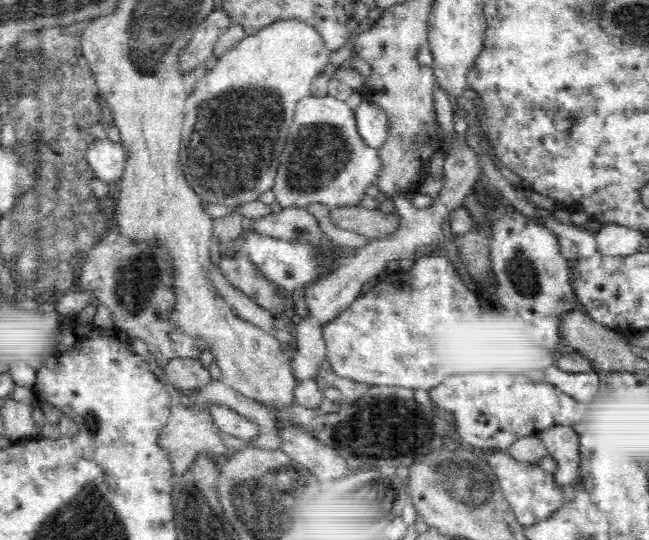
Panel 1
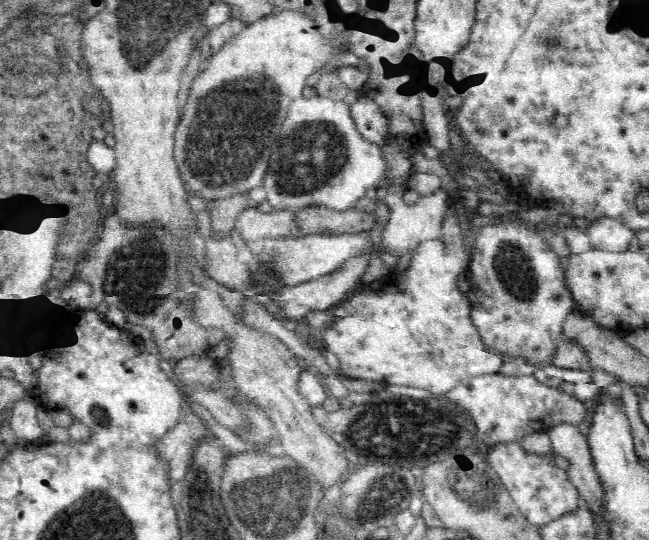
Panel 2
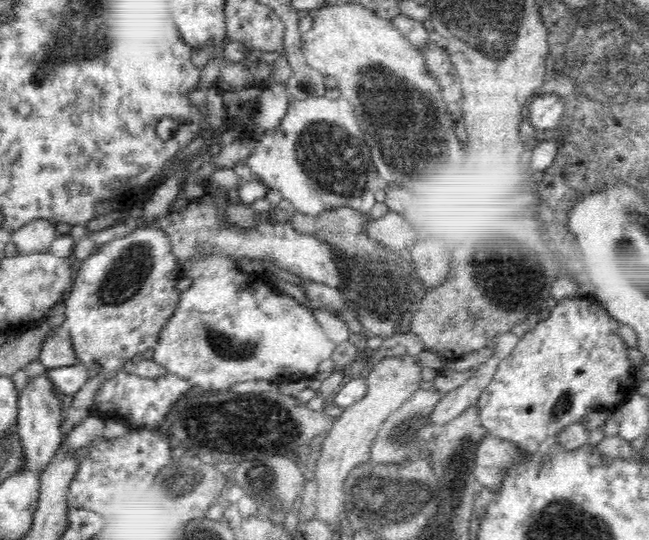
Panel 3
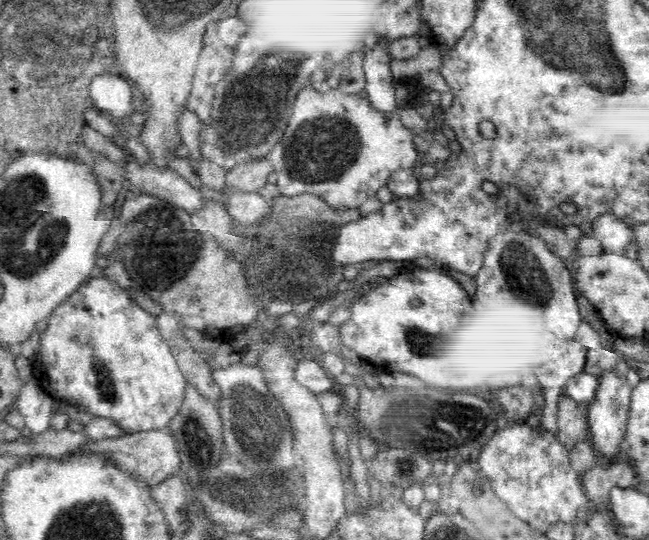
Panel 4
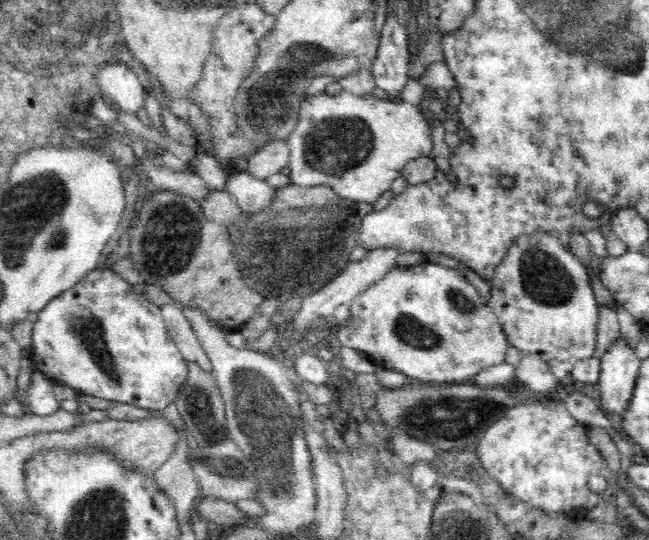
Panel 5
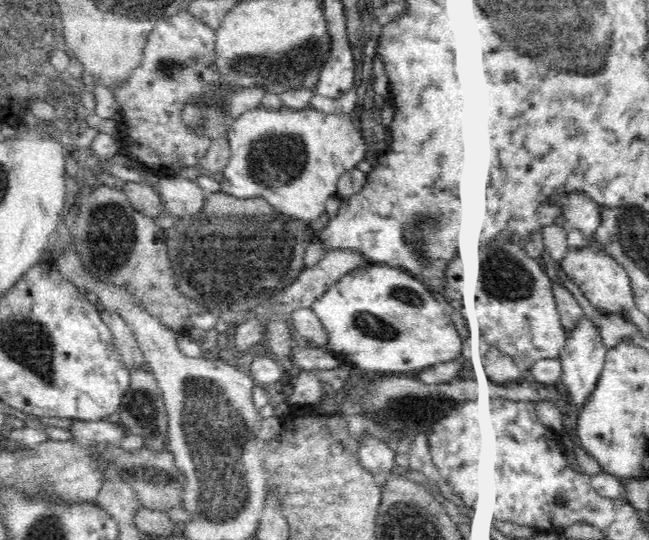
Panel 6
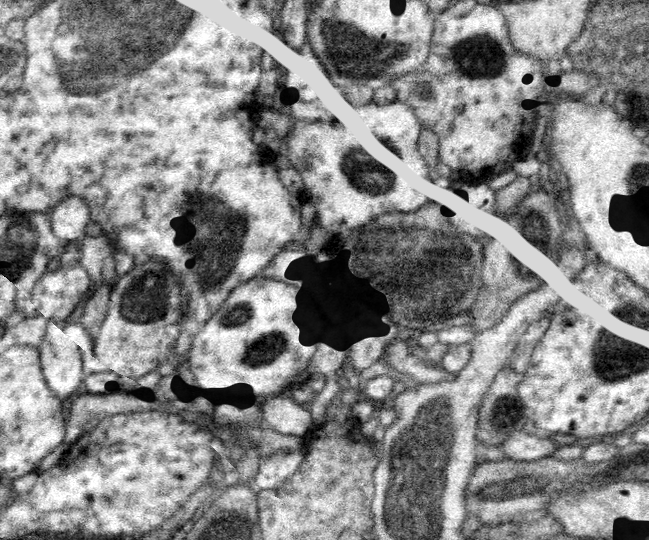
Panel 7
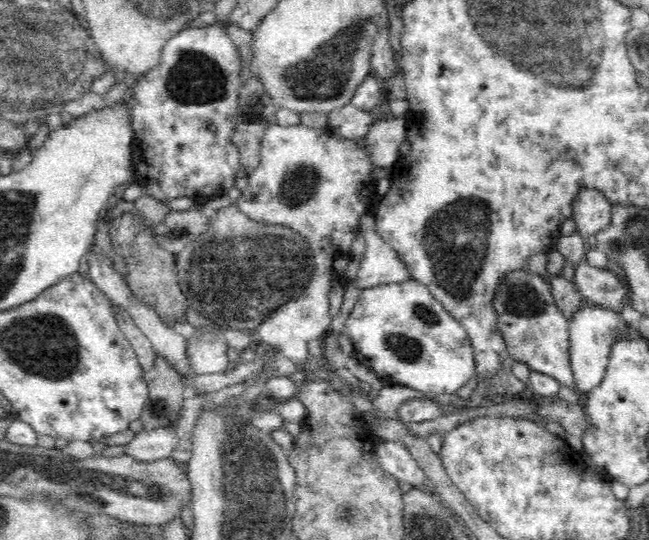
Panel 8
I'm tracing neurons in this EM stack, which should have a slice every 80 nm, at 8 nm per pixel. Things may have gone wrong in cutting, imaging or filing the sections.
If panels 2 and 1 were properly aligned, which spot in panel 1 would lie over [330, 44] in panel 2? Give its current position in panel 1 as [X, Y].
[337, 45]

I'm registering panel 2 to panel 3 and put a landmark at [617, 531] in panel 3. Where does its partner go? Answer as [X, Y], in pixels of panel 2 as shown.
[42, 526]

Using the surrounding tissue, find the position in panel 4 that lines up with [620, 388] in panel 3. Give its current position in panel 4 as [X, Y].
[51, 380]

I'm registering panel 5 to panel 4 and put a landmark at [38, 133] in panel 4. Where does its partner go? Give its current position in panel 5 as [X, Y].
[48, 132]

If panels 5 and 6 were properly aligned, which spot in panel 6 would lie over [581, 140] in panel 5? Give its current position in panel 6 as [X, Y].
[541, 139]

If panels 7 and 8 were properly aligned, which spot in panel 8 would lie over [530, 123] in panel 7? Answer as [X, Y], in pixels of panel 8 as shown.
[141, 149]

